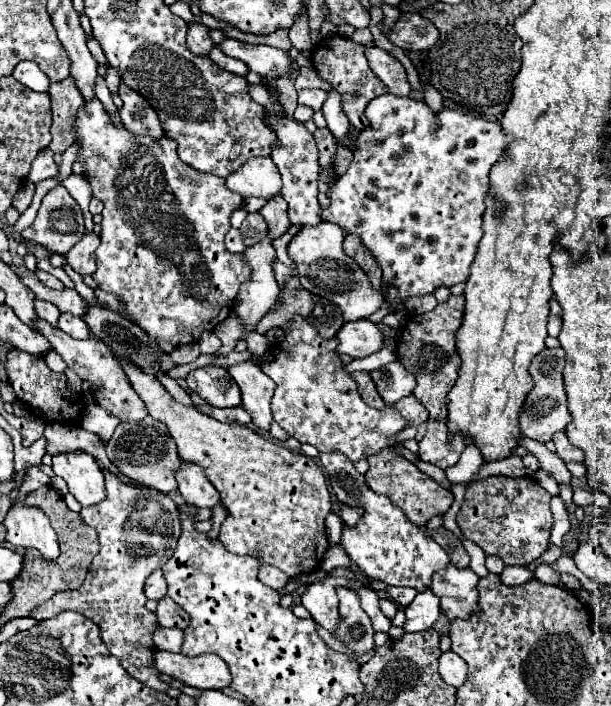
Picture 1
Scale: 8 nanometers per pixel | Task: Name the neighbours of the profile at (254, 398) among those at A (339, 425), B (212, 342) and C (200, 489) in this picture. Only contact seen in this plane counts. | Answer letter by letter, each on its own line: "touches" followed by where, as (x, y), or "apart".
A: touches (273, 391)
B: apart
C: apart

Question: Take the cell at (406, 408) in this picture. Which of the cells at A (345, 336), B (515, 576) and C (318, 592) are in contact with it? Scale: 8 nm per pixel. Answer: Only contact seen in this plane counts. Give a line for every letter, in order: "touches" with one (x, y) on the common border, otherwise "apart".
A: apart
B: apart
C: apart

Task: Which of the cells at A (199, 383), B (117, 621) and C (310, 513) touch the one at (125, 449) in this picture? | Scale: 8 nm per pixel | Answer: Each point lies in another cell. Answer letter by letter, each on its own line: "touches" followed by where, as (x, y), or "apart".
A: apart
B: touches (149, 486)
C: touches (156, 419)

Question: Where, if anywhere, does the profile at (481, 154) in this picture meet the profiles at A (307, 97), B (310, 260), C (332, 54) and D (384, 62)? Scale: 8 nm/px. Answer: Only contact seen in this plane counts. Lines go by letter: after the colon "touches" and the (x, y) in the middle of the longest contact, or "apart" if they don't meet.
A: apart
B: touches (337, 224)
C: touches (365, 109)
D: touches (398, 95)

